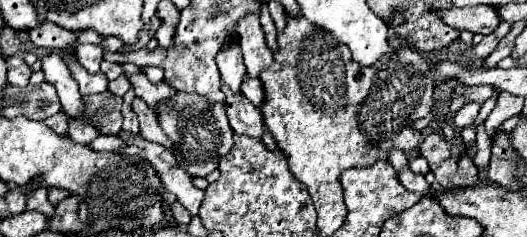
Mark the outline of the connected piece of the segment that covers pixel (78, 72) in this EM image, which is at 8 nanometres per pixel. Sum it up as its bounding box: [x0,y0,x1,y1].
[67,59,107,95]

